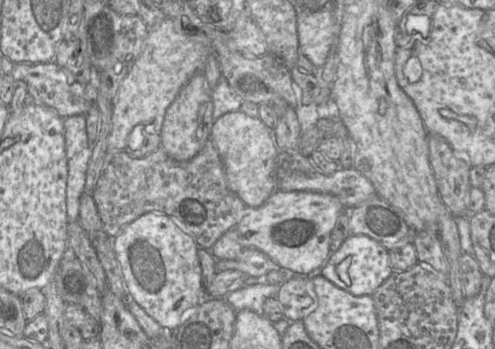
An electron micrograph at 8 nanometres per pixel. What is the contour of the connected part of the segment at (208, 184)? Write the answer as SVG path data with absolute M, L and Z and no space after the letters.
M209 138L198 154L186 162L173 160L160 146L143 158L133 158L123 151L108 151L96 182L93 198L96 203L104 231L114 238L129 223L147 212L162 212L180 223L193 237L198 247L210 249L230 228L242 219L246 205L228 187L221 158Z

